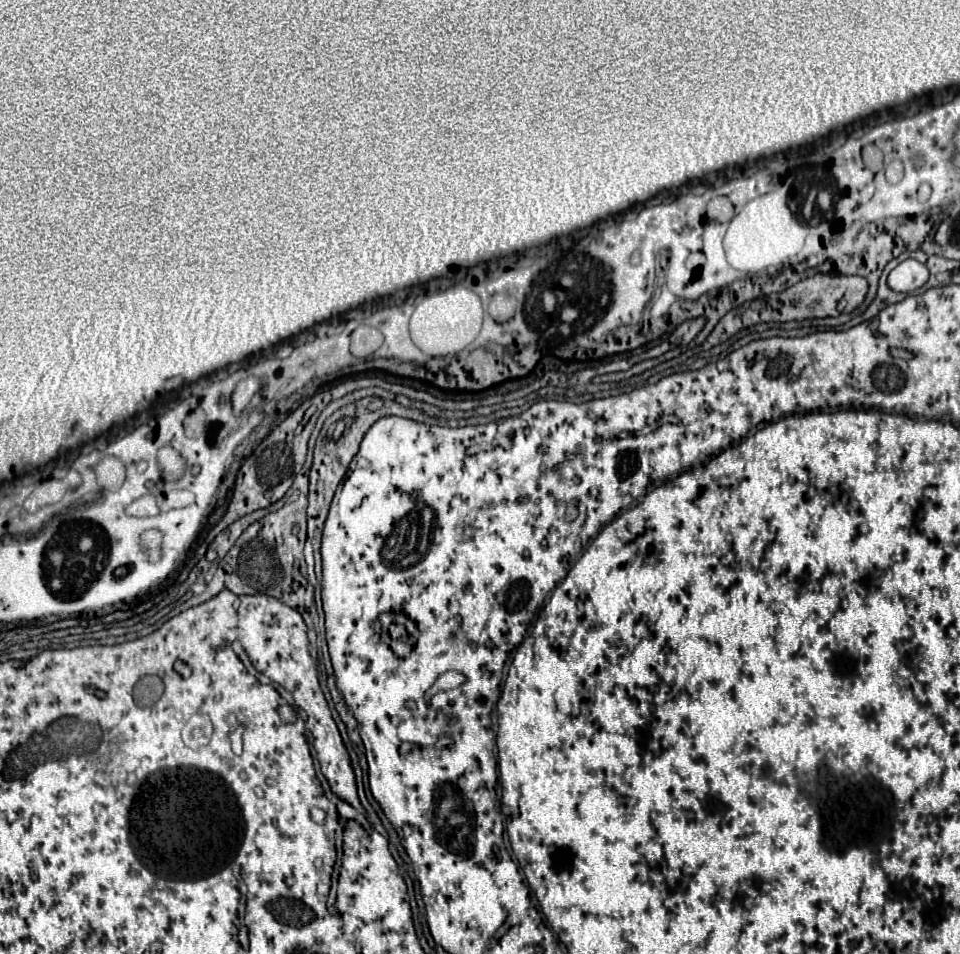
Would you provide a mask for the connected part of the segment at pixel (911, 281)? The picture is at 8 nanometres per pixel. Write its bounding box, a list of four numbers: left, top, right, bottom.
[887,259,929,293]

